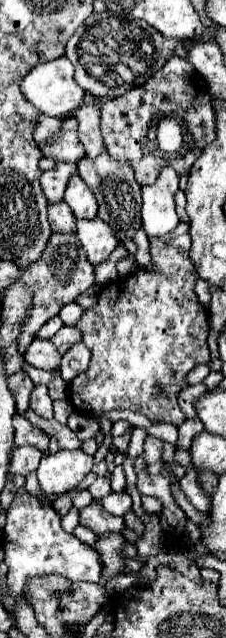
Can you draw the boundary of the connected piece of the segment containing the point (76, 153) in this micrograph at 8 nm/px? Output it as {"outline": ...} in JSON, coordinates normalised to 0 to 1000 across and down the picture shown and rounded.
{"outline":[[[323,180],[296,183],[279,190],[270,205],[235,218],[217,218],[199,227],[181,227],[190,243],[243,246],[261,252],[314,252],[314,255],[358,252],[376,246],[376,234],[341,215],[341,199],[350,199],[350,190],[332,190]]]}

